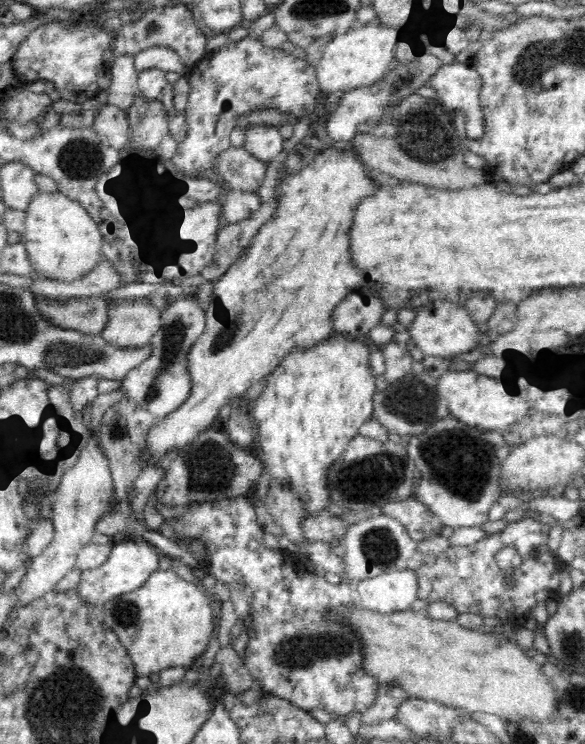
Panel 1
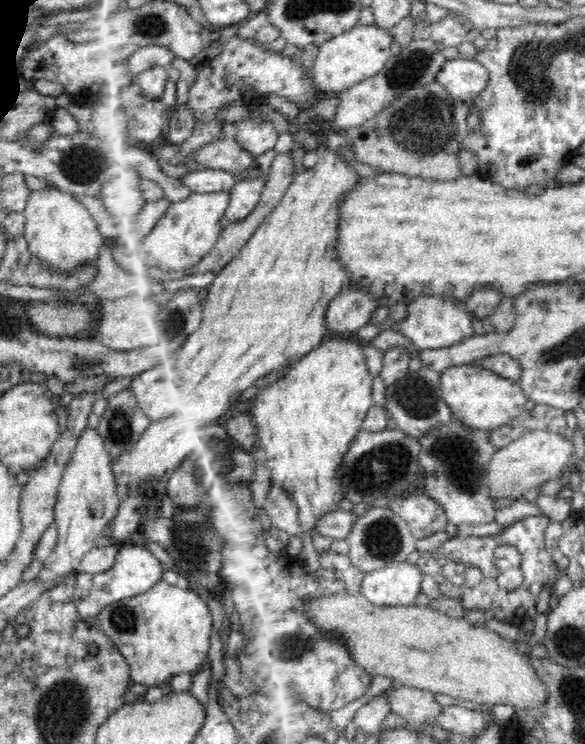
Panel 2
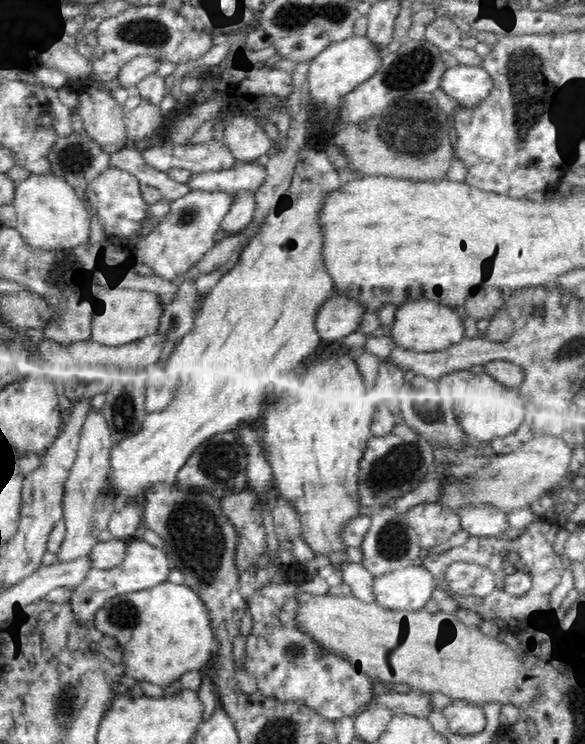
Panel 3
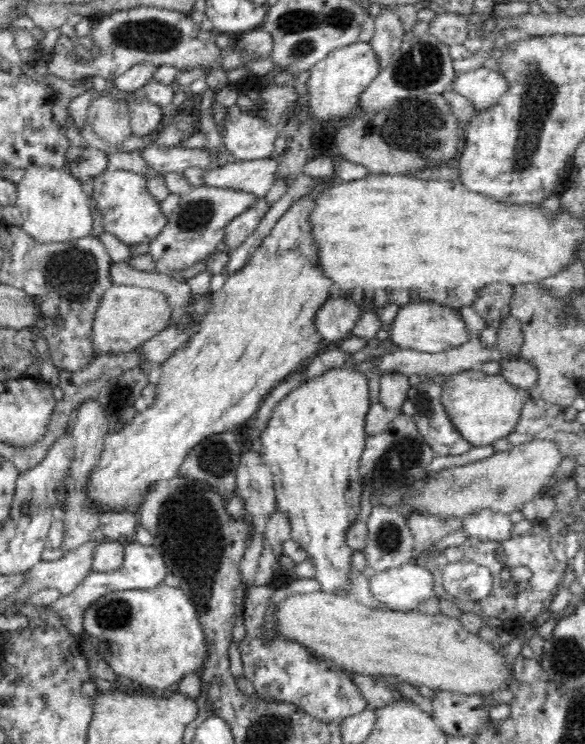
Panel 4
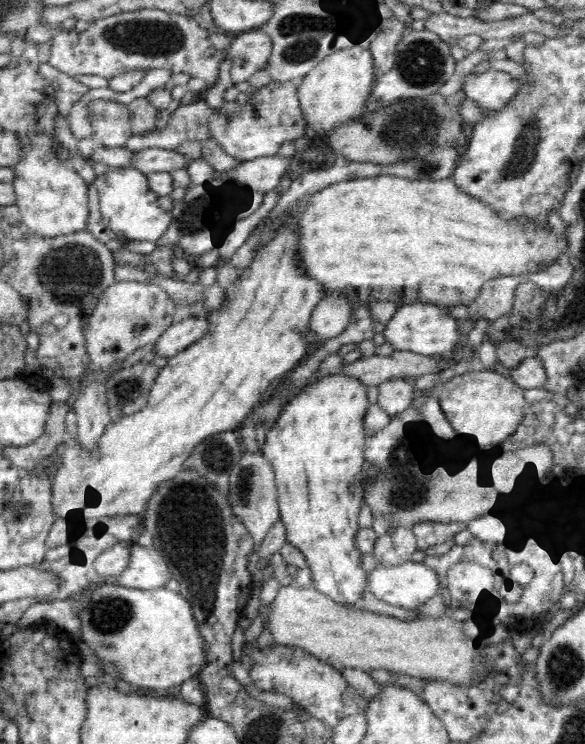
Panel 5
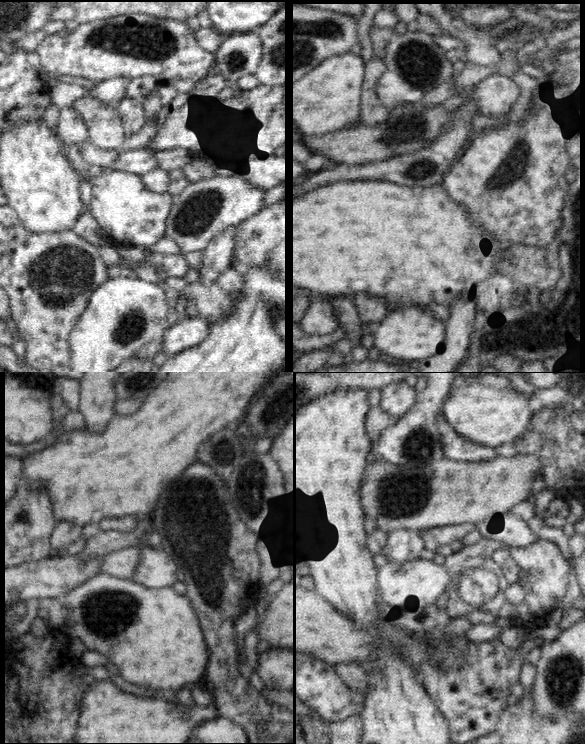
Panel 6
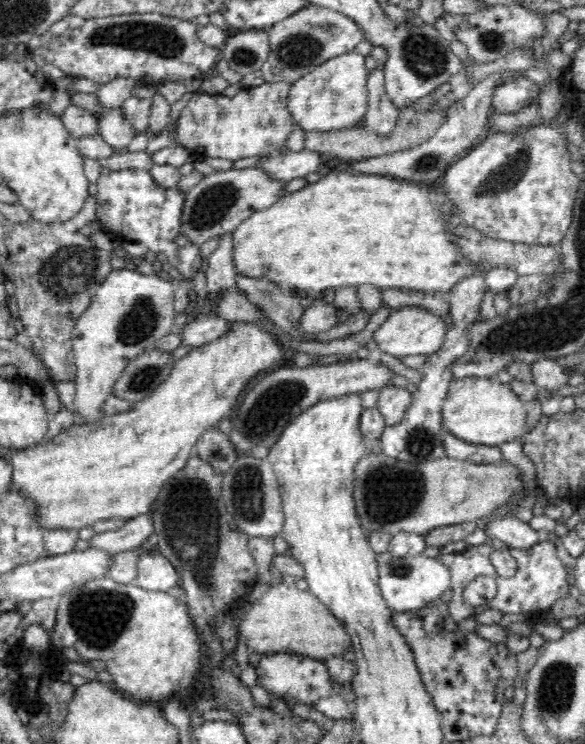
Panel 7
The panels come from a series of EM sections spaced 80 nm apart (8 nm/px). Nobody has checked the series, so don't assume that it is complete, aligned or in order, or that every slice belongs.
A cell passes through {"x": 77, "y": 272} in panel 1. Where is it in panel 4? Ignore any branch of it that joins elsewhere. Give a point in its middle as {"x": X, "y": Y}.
{"x": 54, "y": 208}

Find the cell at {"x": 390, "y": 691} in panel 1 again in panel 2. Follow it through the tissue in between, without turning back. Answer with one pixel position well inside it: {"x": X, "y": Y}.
{"x": 369, "y": 718}

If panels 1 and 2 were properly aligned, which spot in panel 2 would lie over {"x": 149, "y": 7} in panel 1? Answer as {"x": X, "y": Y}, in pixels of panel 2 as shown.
{"x": 148, "y": 2}

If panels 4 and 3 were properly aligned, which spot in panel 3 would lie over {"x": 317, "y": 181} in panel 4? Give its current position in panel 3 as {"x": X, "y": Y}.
{"x": 311, "y": 181}

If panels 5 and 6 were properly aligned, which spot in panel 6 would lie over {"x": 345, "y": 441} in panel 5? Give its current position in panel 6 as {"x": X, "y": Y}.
{"x": 348, "y": 442}

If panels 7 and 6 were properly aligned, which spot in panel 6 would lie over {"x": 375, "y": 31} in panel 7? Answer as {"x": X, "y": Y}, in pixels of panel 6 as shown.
{"x": 369, "y": 35}

